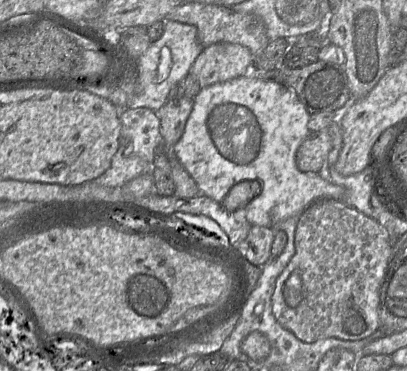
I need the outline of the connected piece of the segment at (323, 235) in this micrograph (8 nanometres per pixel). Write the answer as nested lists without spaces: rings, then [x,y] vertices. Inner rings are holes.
[[[321,199],[312,203],[299,217],[295,232],[295,254],[275,283],[271,304],[276,320],[306,343],[325,338],[357,341],[371,336],[380,328],[380,291],[391,255],[388,230],[377,220],[343,200]]]

